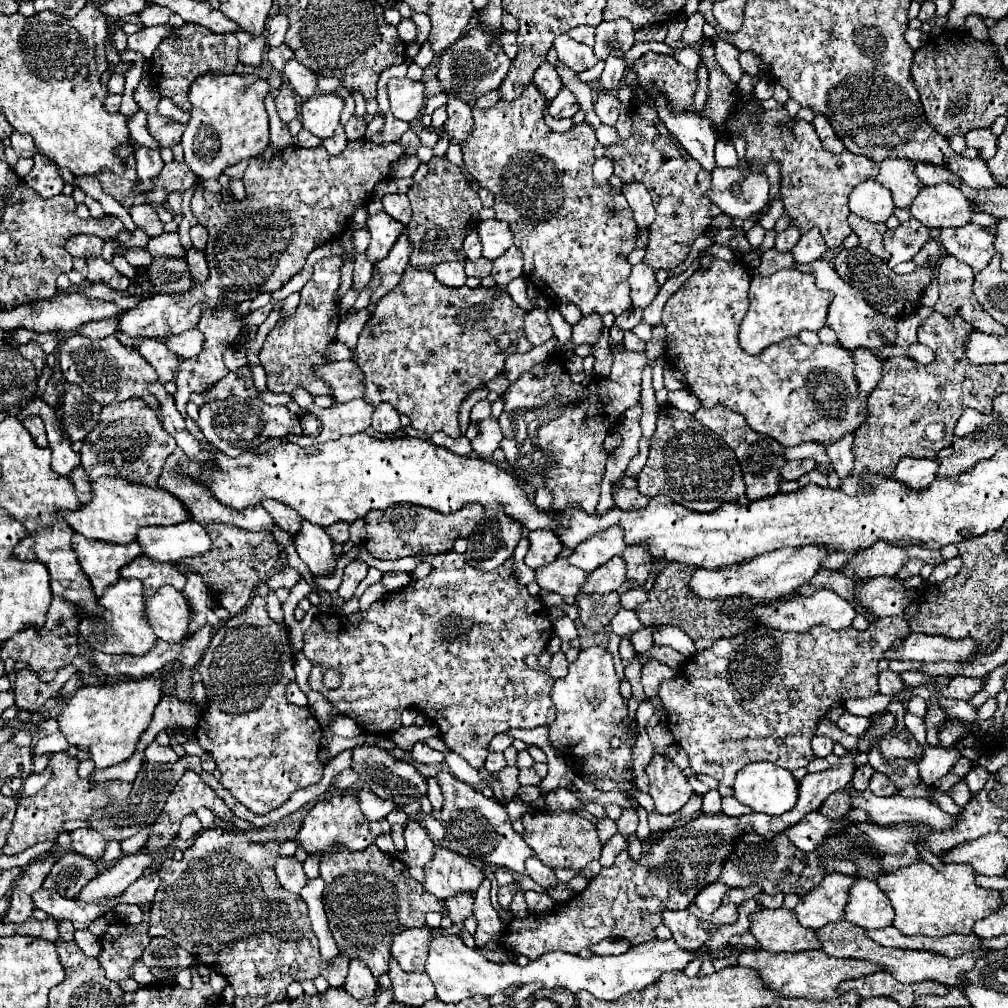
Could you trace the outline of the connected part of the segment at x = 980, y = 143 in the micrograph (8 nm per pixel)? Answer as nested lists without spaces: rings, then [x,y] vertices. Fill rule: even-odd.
[[[981,128],[981,130],[971,130],[965,134],[967,148],[979,150],[981,158],[991,158],[997,152],[997,138],[993,136],[991,128]]]

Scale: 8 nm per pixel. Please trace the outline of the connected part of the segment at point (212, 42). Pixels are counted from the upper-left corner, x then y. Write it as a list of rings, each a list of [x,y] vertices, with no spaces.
[[[183,24],[175,28],[175,34],[161,40],[153,58],[149,76],[155,80],[159,94],[169,98],[181,110],[191,110],[189,106],[189,88],[191,84],[205,74],[231,74],[237,64],[237,38],[235,34],[217,34],[207,28],[199,28],[197,24]]]

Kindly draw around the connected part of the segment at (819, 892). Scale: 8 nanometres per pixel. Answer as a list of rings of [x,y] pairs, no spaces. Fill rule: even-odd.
[[[837,872],[827,874],[817,888],[799,898],[795,906],[795,916],[799,924],[803,928],[819,930],[829,922],[841,920],[851,882],[853,882],[851,876]]]

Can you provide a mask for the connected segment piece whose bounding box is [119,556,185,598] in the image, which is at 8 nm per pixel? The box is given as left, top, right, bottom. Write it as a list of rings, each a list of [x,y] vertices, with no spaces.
[[[137,556],[133,562],[125,564],[121,568],[121,578],[137,578],[143,582],[143,594],[149,598],[153,596],[161,586],[169,584],[177,590],[185,586],[185,576],[177,570],[171,562],[153,562],[145,556]]]

